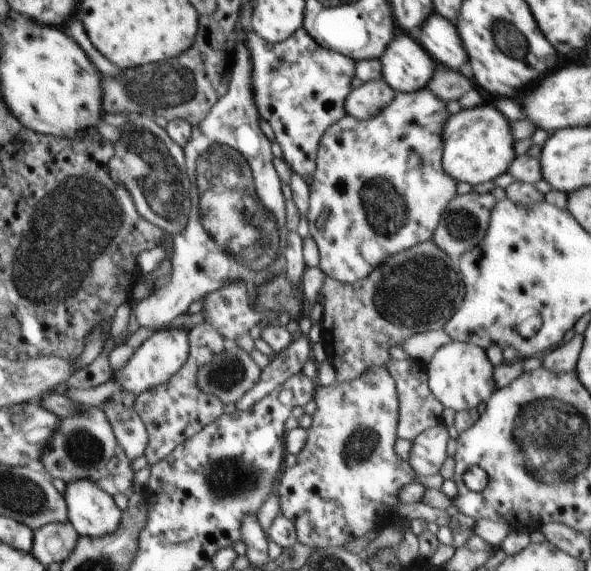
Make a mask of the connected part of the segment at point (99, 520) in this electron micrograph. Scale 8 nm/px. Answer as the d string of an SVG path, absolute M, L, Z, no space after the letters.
M89 479L67 483L64 498L67 499L68 521L76 527L77 534L93 539L109 536L116 532L122 519L122 511L117 507L111 494L101 489Z

